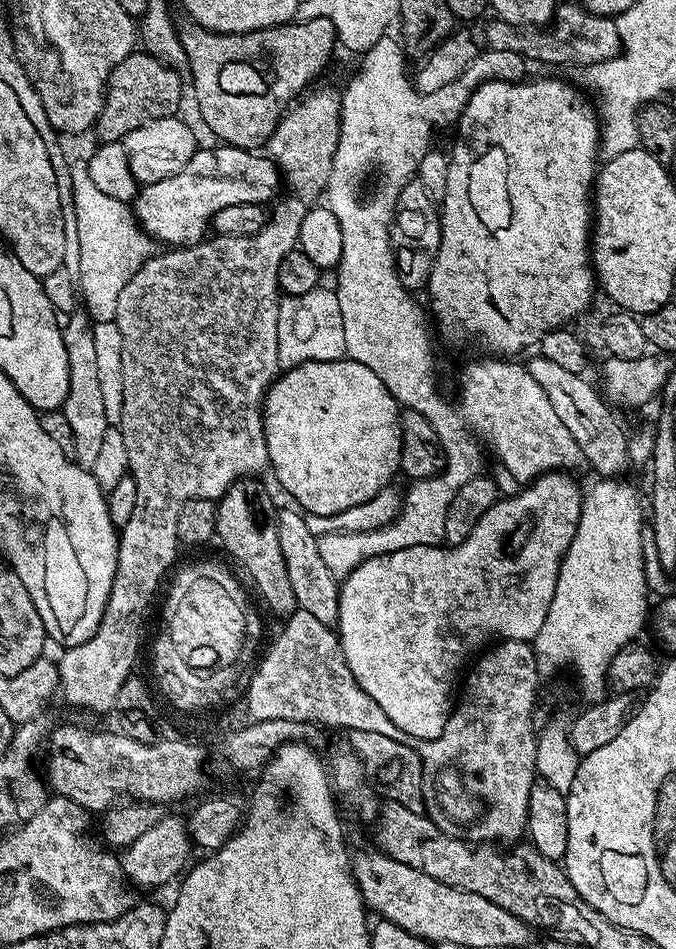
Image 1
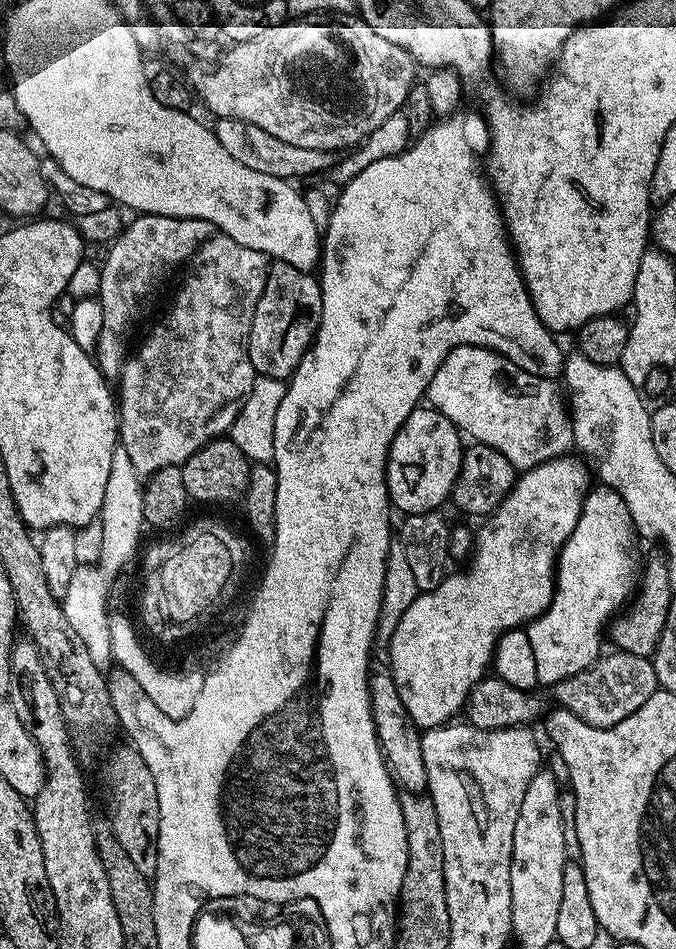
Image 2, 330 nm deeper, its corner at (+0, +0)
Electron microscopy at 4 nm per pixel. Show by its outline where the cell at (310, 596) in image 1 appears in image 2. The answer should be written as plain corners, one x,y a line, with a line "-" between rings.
387,667
371,669
368,677
368,693
376,737
389,772
405,793
423,793
428,787
428,779
426,778
426,762
422,762
422,742
420,741
422,732
410,718
406,705
402,702
402,694
398,694
398,686

